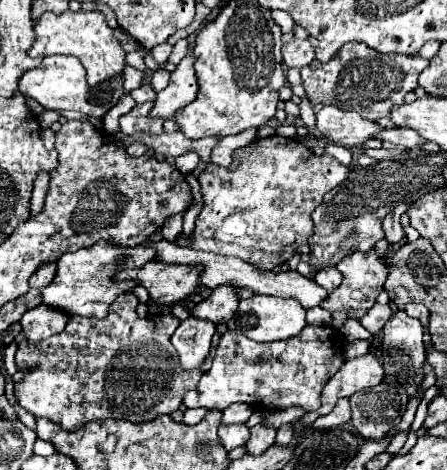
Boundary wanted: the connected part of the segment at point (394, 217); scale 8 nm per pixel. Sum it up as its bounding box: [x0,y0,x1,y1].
[384,204,408,244]

